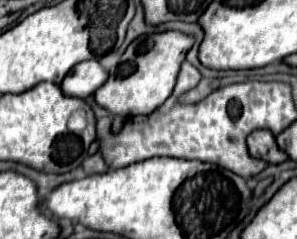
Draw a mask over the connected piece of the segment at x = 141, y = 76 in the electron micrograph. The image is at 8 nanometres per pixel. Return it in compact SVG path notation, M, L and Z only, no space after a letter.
M157 32L139 36L121 56L117 72L95 92L97 104L115 116L153 114L153 110L157 110L157 106L161 106L171 96L181 64L185 62L185 56L193 44L195 38L183 32Z

